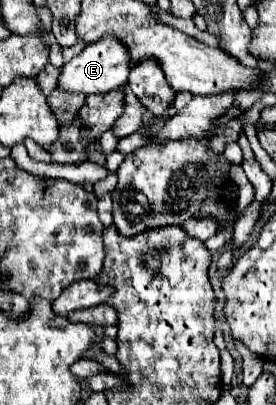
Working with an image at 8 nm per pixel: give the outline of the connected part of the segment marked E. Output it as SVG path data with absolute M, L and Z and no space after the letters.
M106 34L106 38L92 42L78 56L74 56L70 62L64 64L62 74L58 78L58 86L66 92L82 92L86 96L96 92L102 94L126 84L128 74L130 74L130 54L126 54L126 46L122 46L122 42Z

